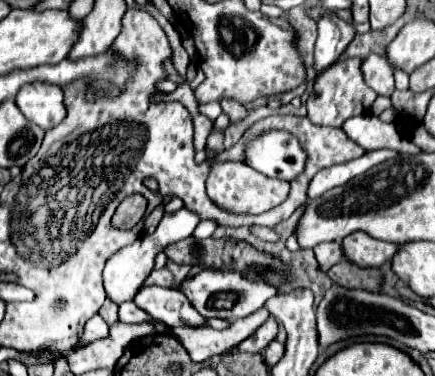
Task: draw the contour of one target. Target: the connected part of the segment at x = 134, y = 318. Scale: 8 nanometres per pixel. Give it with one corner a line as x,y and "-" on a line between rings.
123,302
119,306
119,320
121,322
127,322
127,324
139,324
143,320
153,320
149,314
141,312
141,308
137,308
133,302

